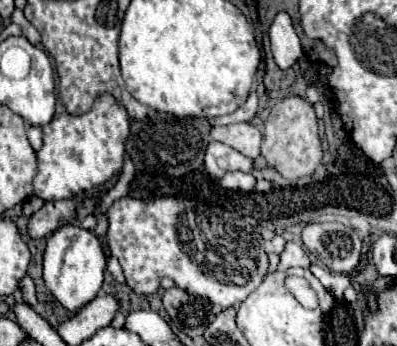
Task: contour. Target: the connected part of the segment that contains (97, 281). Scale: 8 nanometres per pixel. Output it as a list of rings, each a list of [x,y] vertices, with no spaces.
[[[65,224],[47,238],[47,248],[43,256],[43,280],[57,302],[71,314],[79,312],[87,302],[91,302],[103,284],[105,252],[97,236],[79,226]]]

